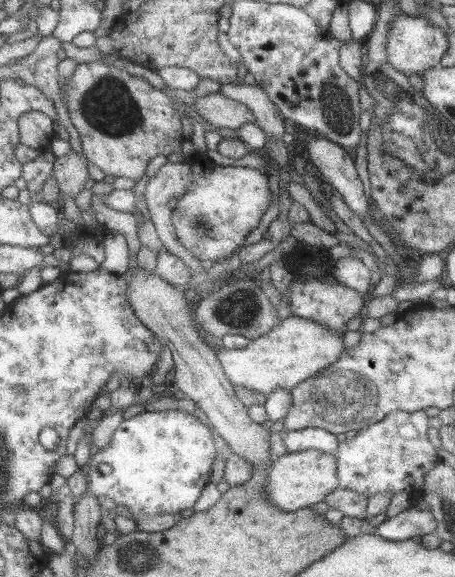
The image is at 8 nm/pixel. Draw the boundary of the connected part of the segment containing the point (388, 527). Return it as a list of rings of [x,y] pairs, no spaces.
[[[416,499],[406,510],[396,517],[387,518],[382,525],[375,529],[375,534],[389,541],[403,541],[421,538],[437,529],[437,522],[431,511],[418,511]]]

